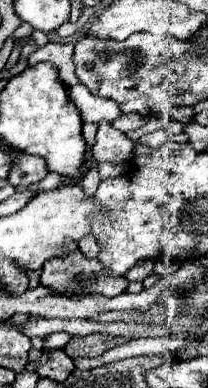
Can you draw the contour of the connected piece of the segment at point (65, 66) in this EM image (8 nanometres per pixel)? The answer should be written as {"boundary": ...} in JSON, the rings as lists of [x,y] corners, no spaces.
{"boundary":[[[49,42],[29,56],[29,66],[35,66],[39,62],[53,62],[59,68],[59,78],[67,86],[75,86],[79,84],[79,80],[75,76],[75,66],[71,58],[73,58],[73,44]]]}

